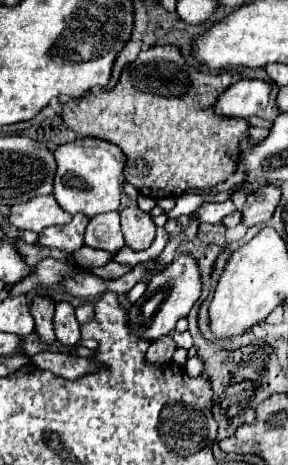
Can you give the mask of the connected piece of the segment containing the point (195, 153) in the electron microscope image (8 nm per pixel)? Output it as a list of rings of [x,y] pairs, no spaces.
[[[162,45],[162,47],[148,47],[144,51],[140,51],[140,55],[136,57],[134,63],[130,63],[128,67],[122,69],[120,73],[120,79],[116,83],[114,89],[110,91],[100,91],[100,93],[94,93],[94,95],[88,95],[86,99],[70,99],[64,109],[62,109],[62,123],[72,129],[78,137],[96,137],[96,139],[104,139],[104,141],[110,141],[114,145],[118,145],[122,149],[122,153],[126,155],[126,173],[124,173],[124,179],[126,183],[134,185],[142,195],[148,195],[152,199],[160,199],[160,197],[178,197],[182,195],[184,191],[206,191],[222,181],[226,181],[234,171],[236,171],[236,155],[238,155],[238,145],[242,139],[248,137],[248,123],[244,119],[238,119],[238,121],[230,121],[230,119],[222,119],[222,117],[216,117],[214,111],[212,111],[212,105],[216,101],[216,97],[234,81],[238,81],[240,75],[238,73],[220,73],[220,75],[212,75],[212,73],[200,73],[196,67],[188,67],[188,63],[182,59],[178,47],[174,45]]]

